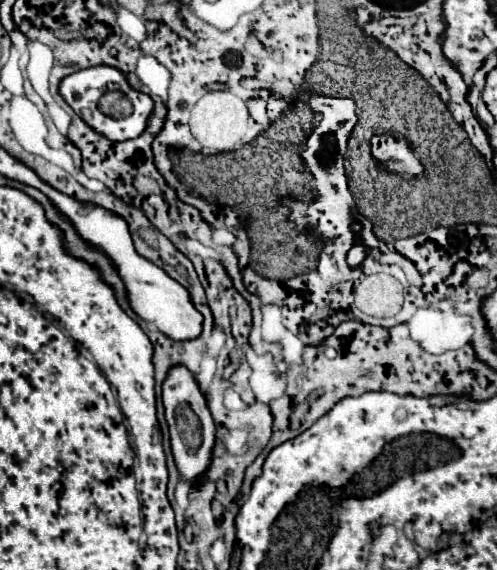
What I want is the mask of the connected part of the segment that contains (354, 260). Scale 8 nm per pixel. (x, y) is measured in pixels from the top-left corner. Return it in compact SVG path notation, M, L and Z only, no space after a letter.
M356 243L356 245L350 249L350 253L348 253L348 265L350 265L350 267L358 267L358 265L364 261L366 253L368 253L368 249L366 249L364 245Z

